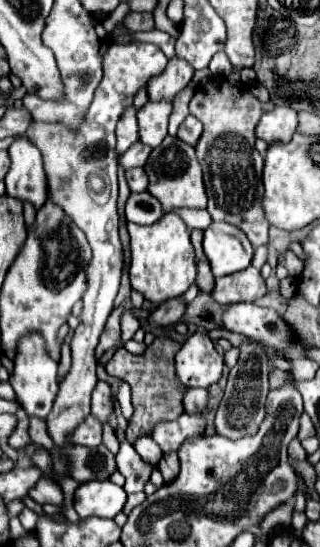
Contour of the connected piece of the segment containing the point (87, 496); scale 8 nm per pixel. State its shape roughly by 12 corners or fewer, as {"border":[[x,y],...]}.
{"border":[[105,481],[77,487],[79,517],[113,519],[125,505],[123,487]]}

